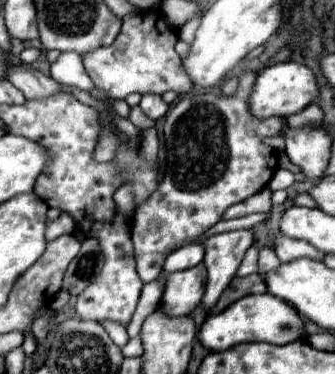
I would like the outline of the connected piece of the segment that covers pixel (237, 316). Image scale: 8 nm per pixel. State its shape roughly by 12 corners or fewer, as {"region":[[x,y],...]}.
{"region":[[271,293],[209,315],[197,339],[209,351],[301,339],[299,313]]}

